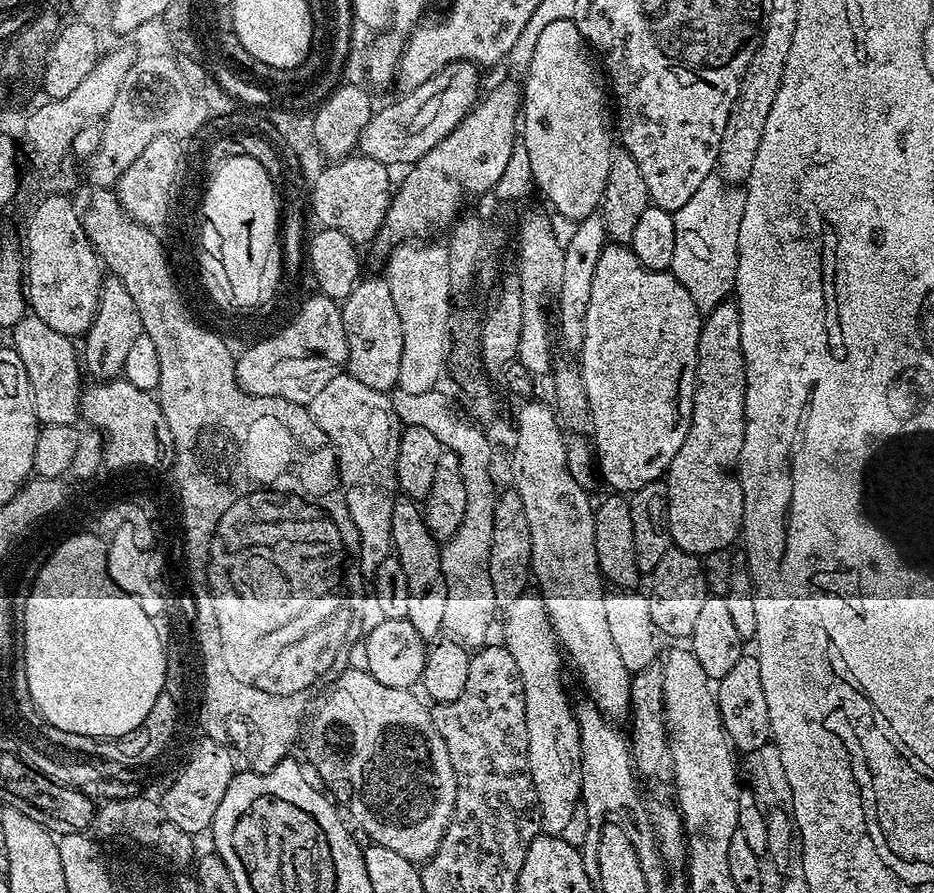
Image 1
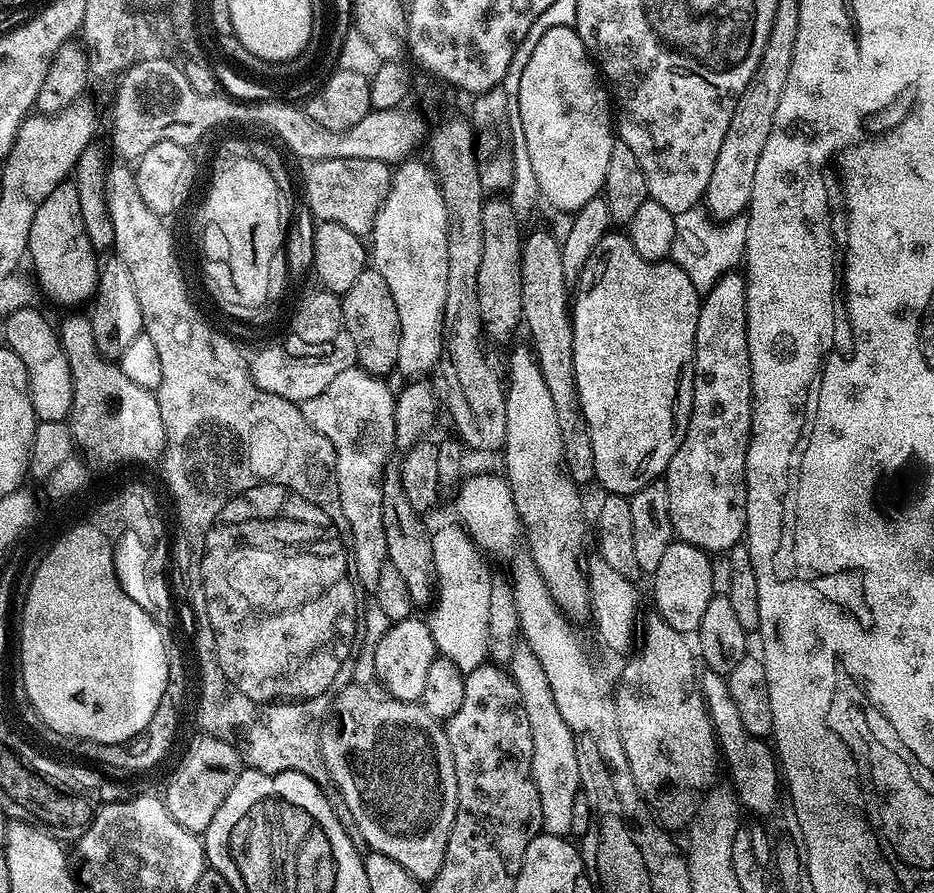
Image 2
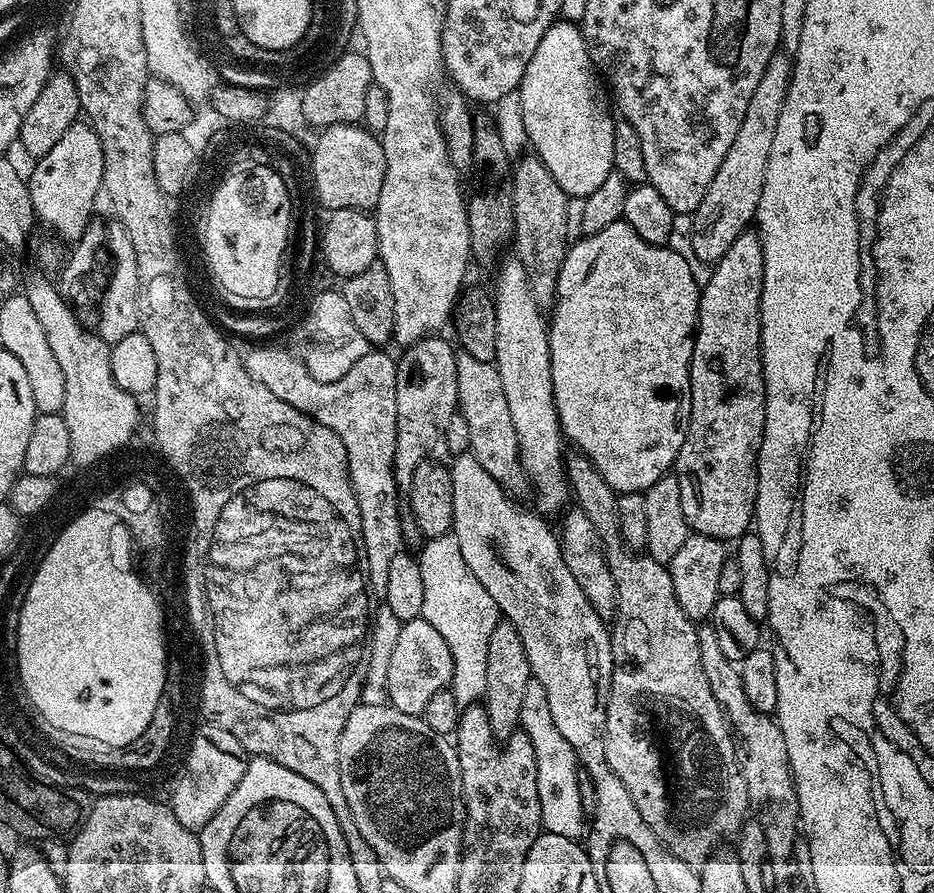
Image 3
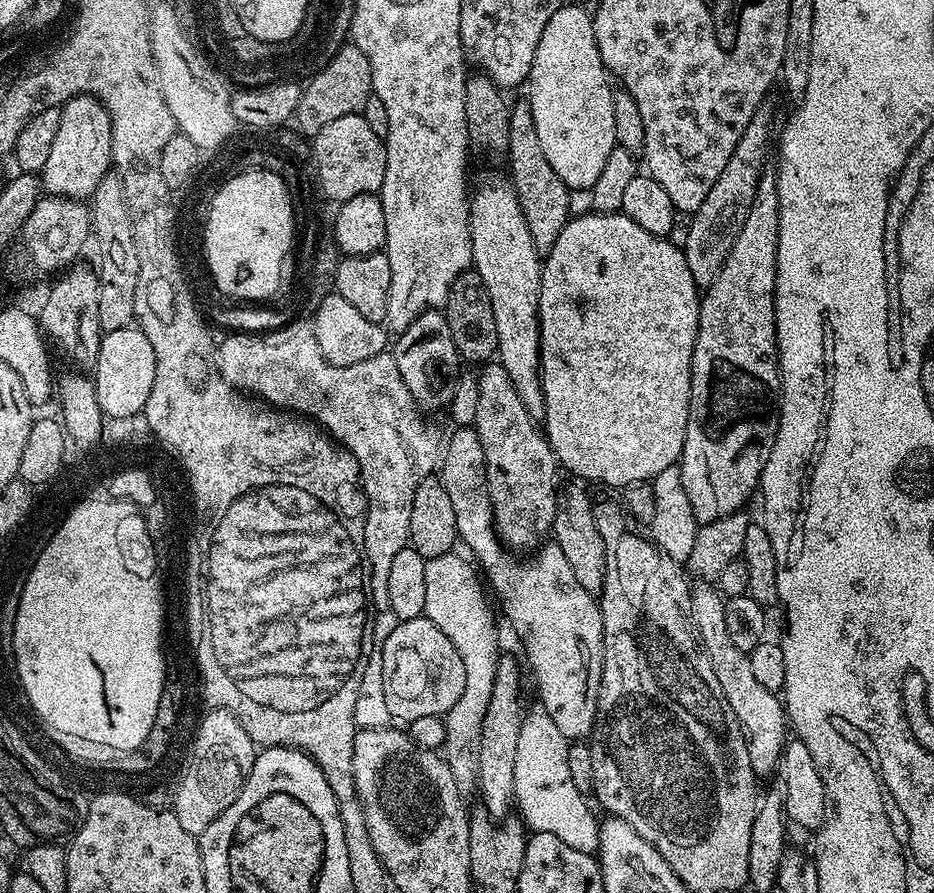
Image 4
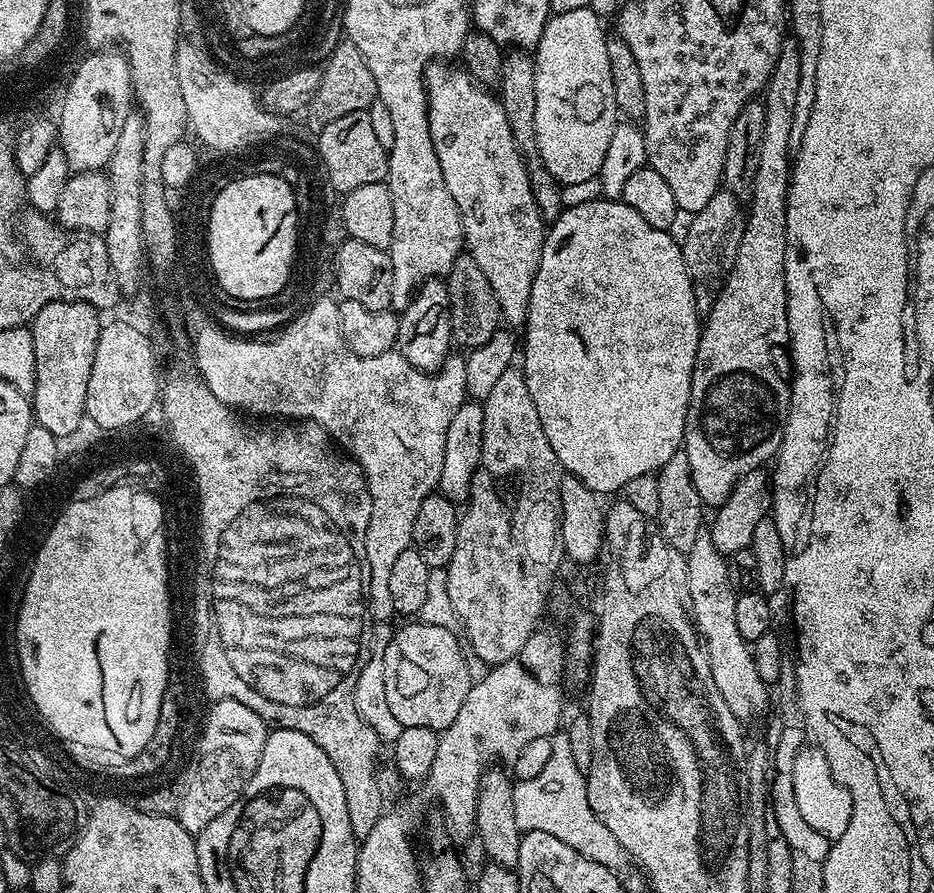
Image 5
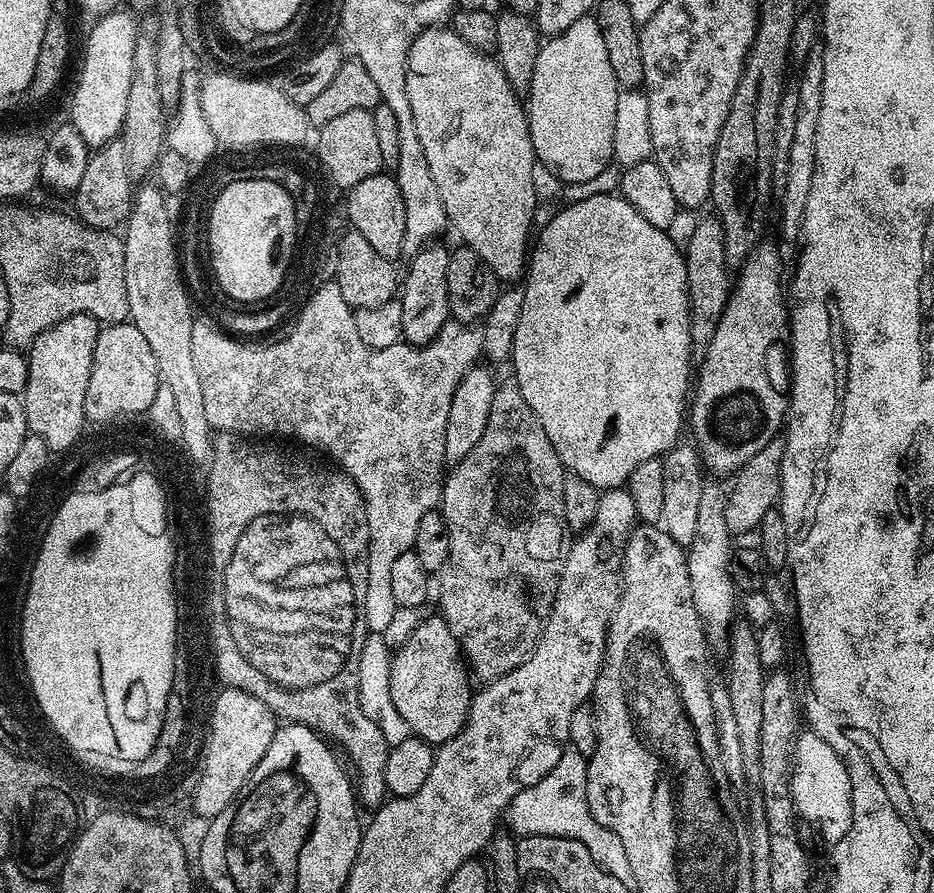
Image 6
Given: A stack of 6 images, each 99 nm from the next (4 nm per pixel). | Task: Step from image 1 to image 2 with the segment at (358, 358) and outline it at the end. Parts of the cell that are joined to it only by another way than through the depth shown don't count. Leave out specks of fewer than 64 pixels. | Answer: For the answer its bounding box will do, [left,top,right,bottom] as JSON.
[340,267,400,377]

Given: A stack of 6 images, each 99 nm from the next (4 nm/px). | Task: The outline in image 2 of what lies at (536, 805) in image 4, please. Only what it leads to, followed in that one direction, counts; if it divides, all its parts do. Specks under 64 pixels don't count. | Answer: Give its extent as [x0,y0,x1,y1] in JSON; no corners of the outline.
[510,643,581,836]

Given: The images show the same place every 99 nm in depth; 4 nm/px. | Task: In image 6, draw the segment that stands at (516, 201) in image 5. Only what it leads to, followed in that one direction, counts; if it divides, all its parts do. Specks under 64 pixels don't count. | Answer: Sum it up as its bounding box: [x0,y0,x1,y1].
[406,26,538,282]

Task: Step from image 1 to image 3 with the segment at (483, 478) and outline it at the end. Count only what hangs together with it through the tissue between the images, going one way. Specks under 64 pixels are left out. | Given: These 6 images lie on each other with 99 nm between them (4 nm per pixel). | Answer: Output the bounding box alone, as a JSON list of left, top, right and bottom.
[418,535,501,706]

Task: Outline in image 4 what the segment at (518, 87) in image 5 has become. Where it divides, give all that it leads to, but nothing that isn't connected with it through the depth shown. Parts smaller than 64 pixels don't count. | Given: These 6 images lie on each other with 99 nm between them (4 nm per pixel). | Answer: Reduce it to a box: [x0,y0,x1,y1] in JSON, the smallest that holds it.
[506,98,570,254]

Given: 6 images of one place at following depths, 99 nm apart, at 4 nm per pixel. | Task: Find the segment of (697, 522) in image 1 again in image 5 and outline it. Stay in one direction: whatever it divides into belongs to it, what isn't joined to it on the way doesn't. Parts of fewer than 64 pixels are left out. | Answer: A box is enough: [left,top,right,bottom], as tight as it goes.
[682,38,802,506]

